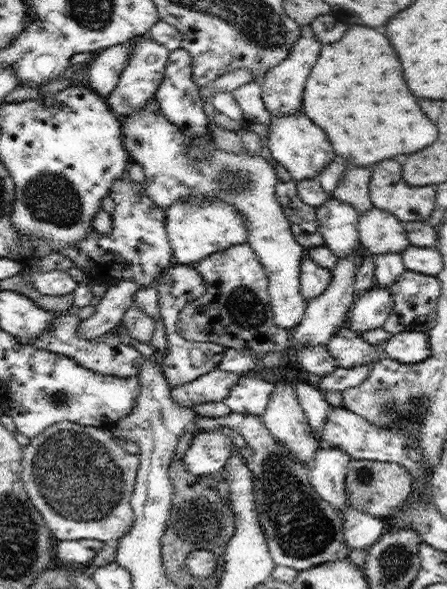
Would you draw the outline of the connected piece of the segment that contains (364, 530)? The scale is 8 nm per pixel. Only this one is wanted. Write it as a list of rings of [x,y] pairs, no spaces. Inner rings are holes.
[[[349,503],[342,510],[344,538],[349,548],[365,549],[378,542],[388,528],[388,523],[367,512],[359,512]]]

